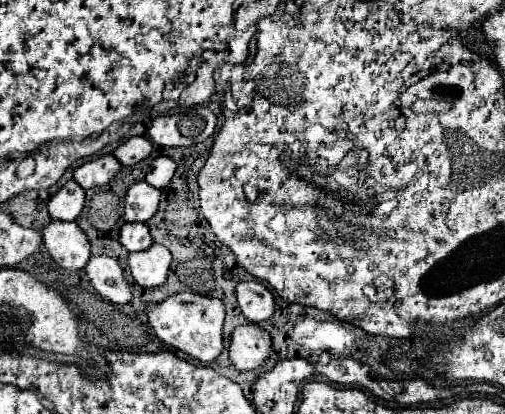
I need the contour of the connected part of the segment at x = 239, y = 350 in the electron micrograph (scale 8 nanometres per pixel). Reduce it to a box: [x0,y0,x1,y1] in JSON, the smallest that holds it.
[230,323,270,371]

